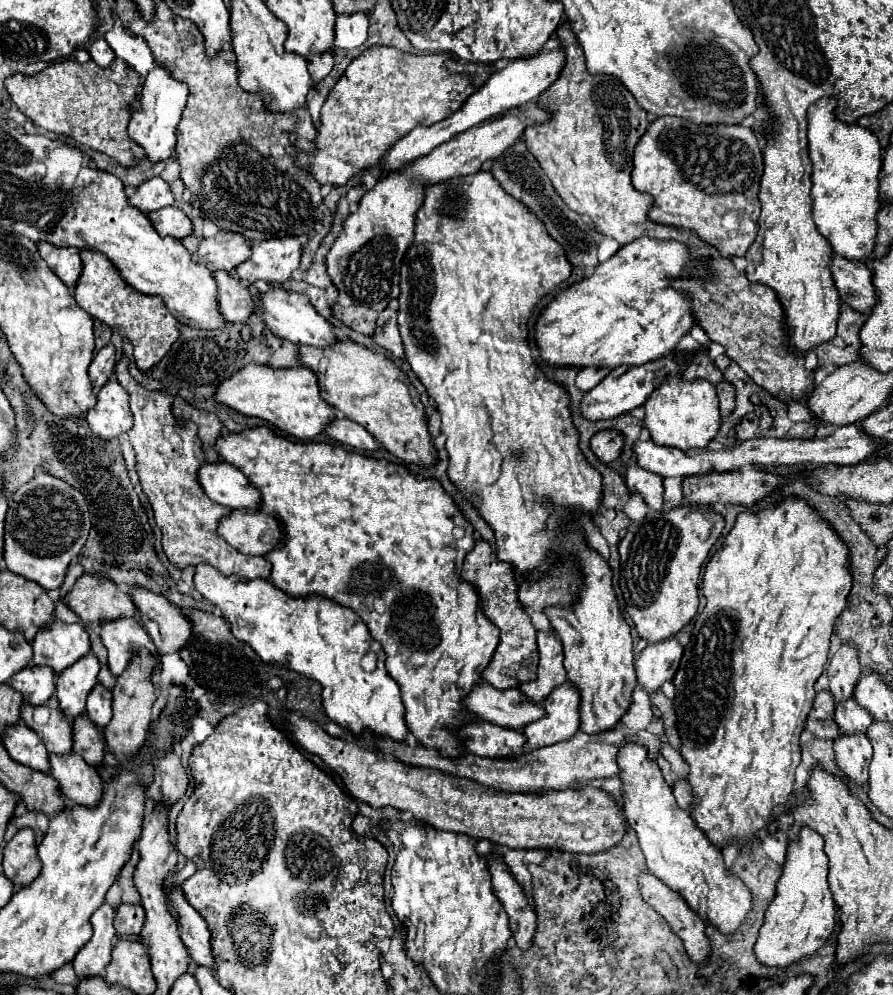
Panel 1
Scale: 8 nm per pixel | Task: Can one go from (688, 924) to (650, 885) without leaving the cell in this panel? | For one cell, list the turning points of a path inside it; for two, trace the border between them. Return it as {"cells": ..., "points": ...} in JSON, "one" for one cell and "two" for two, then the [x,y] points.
{"cells":"one","points":[[673,905]]}

